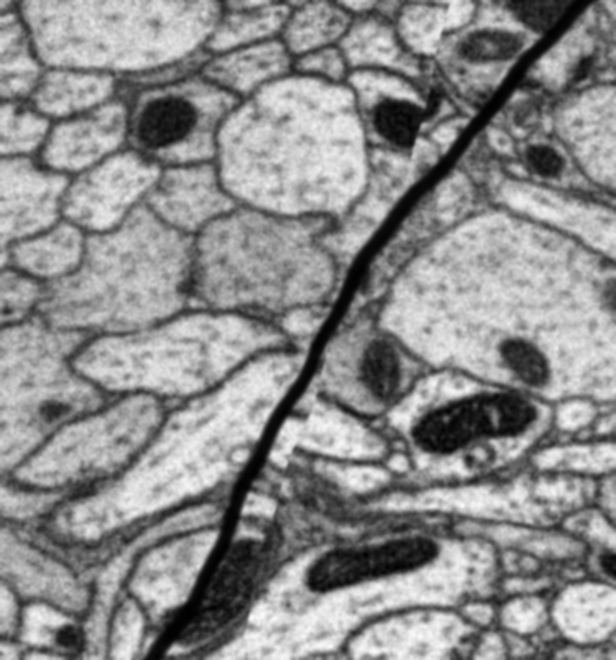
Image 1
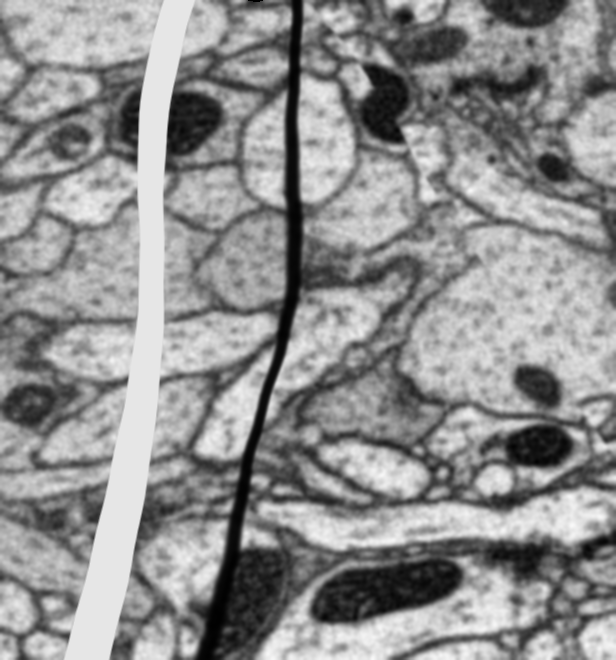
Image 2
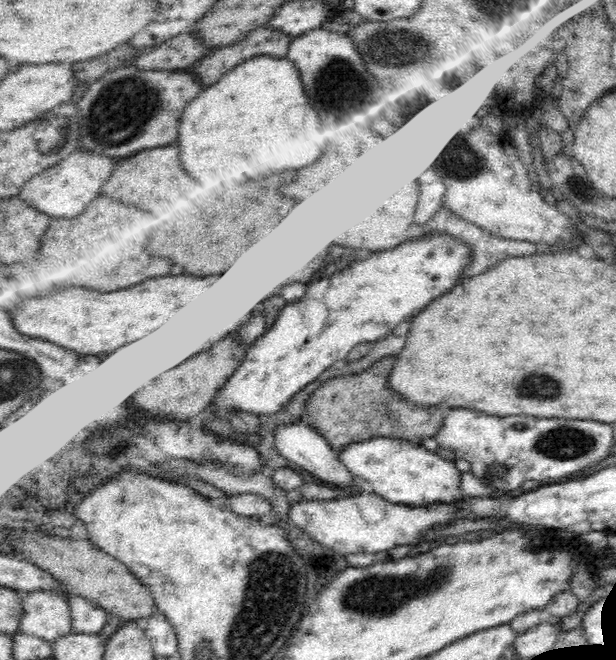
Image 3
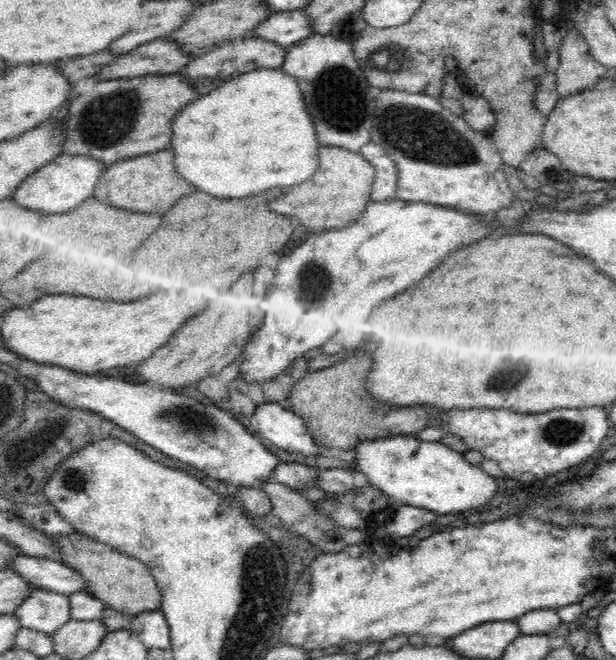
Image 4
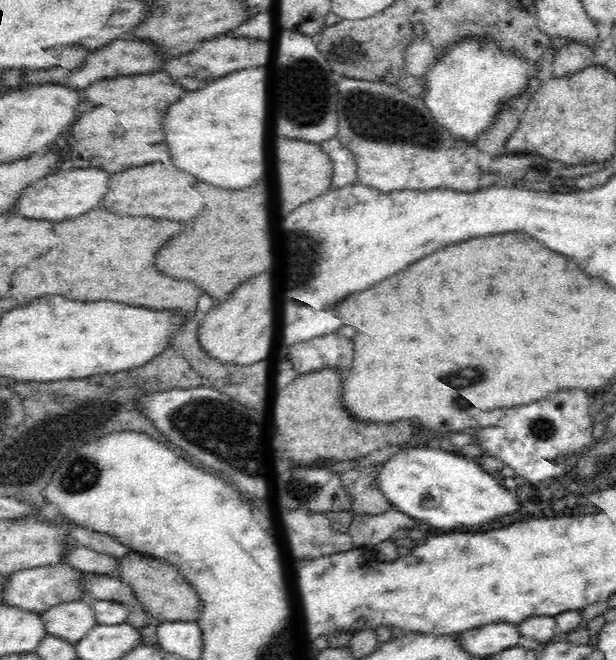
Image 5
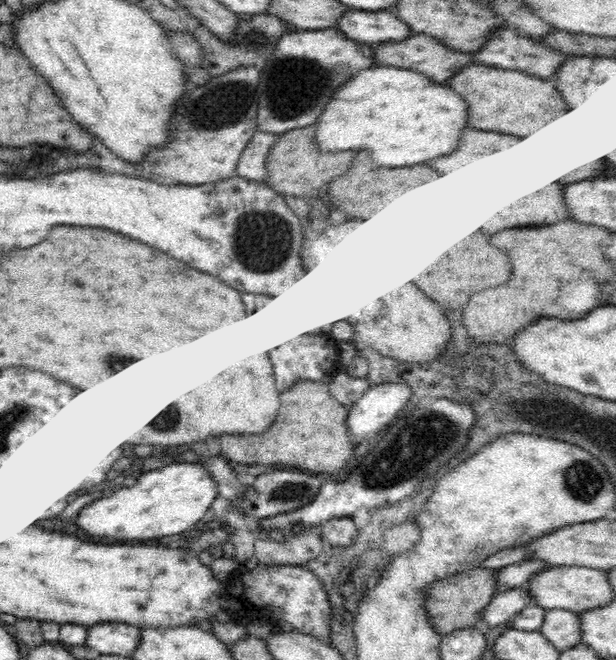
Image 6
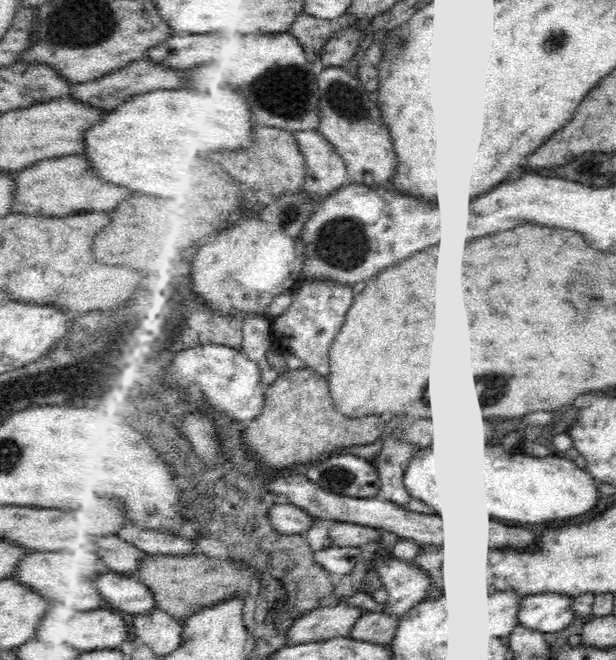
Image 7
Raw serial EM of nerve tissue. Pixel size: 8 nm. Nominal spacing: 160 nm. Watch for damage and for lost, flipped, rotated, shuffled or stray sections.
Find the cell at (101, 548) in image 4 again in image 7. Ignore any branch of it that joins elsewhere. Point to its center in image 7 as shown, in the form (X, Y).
(181, 585)

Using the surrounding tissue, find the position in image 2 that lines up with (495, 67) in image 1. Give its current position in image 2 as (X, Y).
(473, 59)

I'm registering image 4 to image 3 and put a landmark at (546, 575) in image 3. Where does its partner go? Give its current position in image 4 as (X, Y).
(541, 577)

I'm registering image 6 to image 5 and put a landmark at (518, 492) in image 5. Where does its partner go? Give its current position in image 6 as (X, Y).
(108, 506)

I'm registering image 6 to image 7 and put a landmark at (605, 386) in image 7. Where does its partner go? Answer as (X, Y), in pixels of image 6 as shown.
(19, 365)

